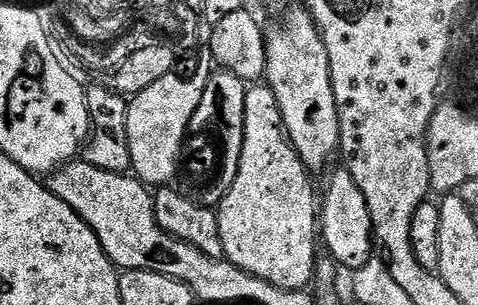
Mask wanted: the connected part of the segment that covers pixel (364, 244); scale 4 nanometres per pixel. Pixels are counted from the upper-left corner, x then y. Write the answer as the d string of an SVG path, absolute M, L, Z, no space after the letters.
M336 168L327 185L327 194L321 197L321 212L317 217L317 225L321 230L321 241L327 244L326 251L336 265L347 271L354 271L369 262L373 256L373 234L369 219L369 206L365 203L365 195L361 195L361 187L353 183L353 175L345 168Z

